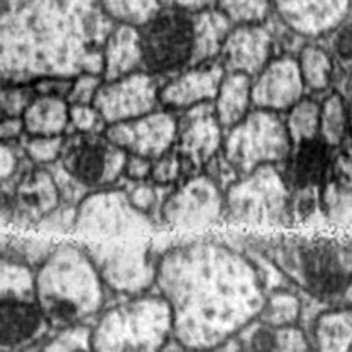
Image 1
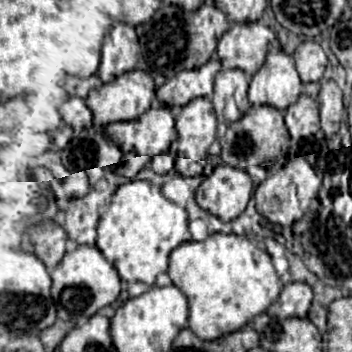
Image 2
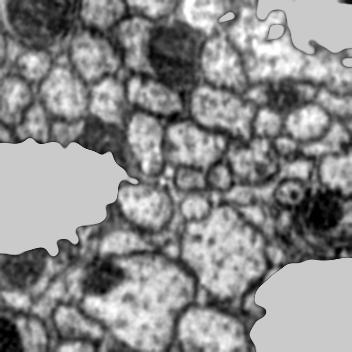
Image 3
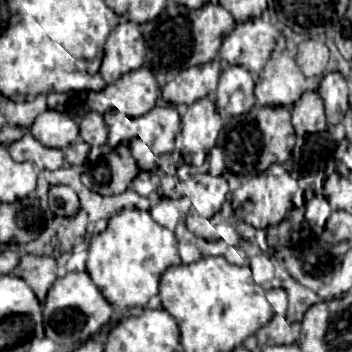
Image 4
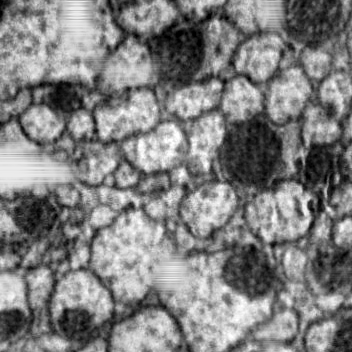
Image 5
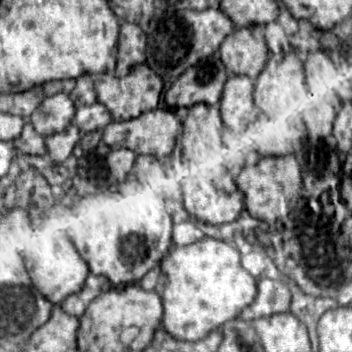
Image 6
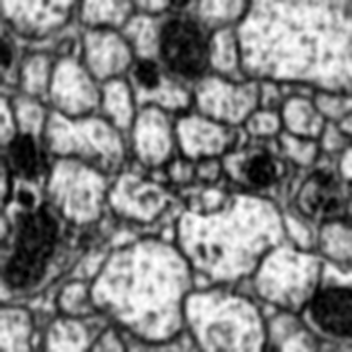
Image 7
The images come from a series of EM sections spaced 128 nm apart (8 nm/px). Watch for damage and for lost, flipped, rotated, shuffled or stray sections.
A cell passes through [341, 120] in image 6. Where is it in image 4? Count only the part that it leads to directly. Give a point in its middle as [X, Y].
[333, 88]

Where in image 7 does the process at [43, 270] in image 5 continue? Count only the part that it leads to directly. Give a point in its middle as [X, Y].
[338, 242]

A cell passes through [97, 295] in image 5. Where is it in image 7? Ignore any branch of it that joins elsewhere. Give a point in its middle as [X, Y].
[288, 273]

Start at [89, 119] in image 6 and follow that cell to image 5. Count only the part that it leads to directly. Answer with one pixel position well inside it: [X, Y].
[81, 126]

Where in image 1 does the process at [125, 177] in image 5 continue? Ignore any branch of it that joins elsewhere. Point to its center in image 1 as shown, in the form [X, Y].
[139, 169]

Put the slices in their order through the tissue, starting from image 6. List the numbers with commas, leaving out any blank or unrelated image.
6, 7, 1, 2, 4, 3, 5

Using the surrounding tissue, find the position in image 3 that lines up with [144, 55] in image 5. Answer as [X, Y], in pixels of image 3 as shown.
[207, 55]

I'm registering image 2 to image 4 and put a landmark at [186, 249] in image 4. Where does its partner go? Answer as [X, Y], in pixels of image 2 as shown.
[198, 229]

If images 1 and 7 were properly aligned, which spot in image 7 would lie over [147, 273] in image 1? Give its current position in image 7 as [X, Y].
[203, 267]

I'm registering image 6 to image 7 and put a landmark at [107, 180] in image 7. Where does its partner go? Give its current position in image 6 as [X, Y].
[242, 181]

